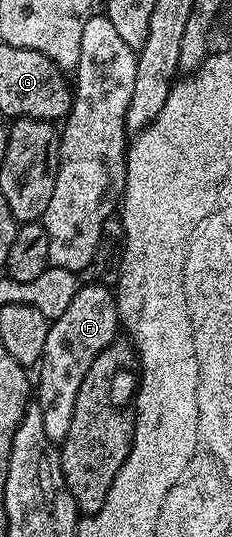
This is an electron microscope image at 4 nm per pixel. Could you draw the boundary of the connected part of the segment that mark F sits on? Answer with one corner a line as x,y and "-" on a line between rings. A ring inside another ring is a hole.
98,283
80,284
77,295
65,315
54,318
45,339
43,359
37,366
39,372
39,397
41,420
45,423
45,435
56,443
61,443
69,435
69,423
73,423
73,407
77,391
81,391
81,379
93,367
93,359
109,347
120,332
119,308
115,294
108,286
-
116,332
116,333
115,333

